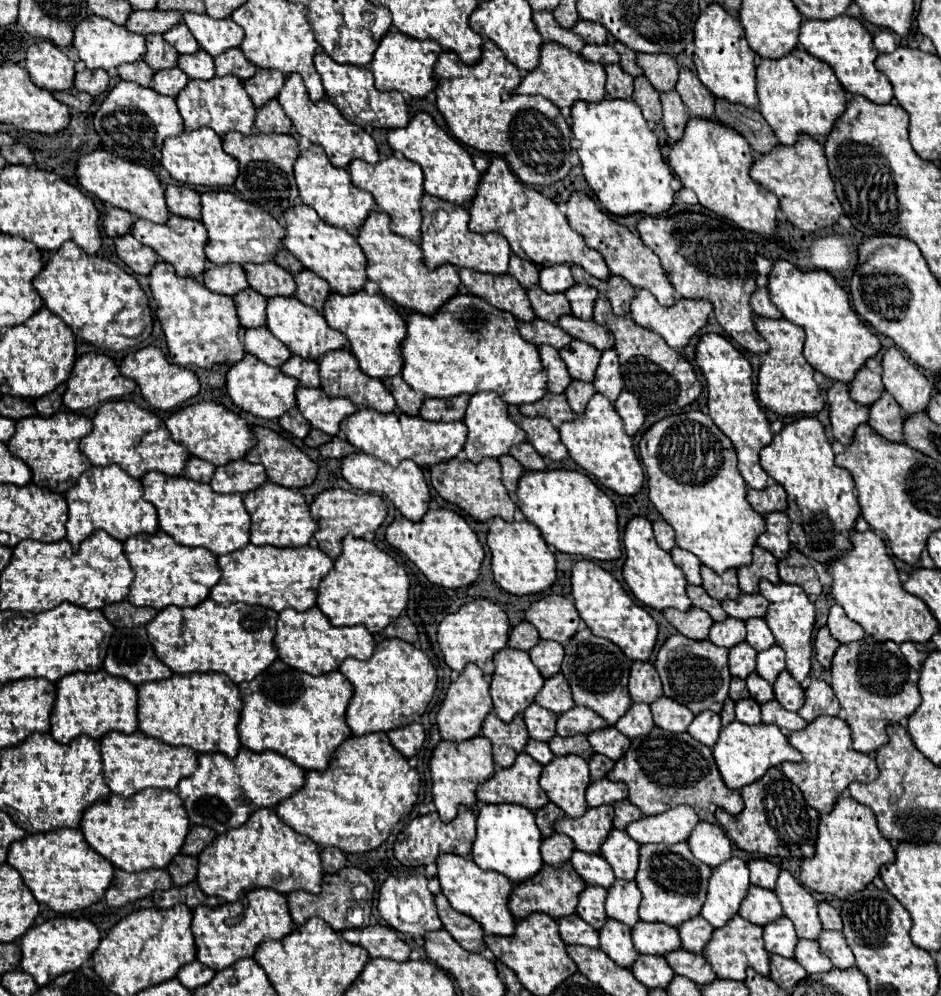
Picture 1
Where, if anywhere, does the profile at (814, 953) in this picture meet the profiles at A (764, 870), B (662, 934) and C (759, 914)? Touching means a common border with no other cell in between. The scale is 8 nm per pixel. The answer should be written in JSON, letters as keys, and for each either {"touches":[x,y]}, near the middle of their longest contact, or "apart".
{"A":"apart","B":"apart","C":"apart"}

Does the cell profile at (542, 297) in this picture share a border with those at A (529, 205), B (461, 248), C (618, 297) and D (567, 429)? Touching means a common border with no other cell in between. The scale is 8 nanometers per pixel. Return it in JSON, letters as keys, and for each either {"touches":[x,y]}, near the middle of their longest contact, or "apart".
{"A":"apart","B":"apart","C":"apart","D":"apart"}

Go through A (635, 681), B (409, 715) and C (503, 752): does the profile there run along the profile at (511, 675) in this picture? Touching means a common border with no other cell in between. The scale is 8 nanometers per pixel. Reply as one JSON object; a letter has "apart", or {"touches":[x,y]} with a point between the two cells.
{"A":"apart","B":"apart","C":{"touches":[502,719]}}

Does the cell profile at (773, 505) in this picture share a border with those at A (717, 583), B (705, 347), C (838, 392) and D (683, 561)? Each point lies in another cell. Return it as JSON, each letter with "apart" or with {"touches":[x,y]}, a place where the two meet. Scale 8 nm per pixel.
{"A":"apart","B":{"touches":[759,489]},"C":"apart","D":"apart"}

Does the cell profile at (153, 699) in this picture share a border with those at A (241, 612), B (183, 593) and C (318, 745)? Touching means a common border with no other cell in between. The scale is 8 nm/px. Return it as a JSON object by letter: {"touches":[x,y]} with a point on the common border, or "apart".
{"A":{"touches":[209,672]},"B":"apart","C":{"touches":[240,715]}}

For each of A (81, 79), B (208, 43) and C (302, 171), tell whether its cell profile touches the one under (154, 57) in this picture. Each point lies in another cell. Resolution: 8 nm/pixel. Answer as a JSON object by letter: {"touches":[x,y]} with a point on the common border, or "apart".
{"A":"apart","B":"apart","C":"apart"}

